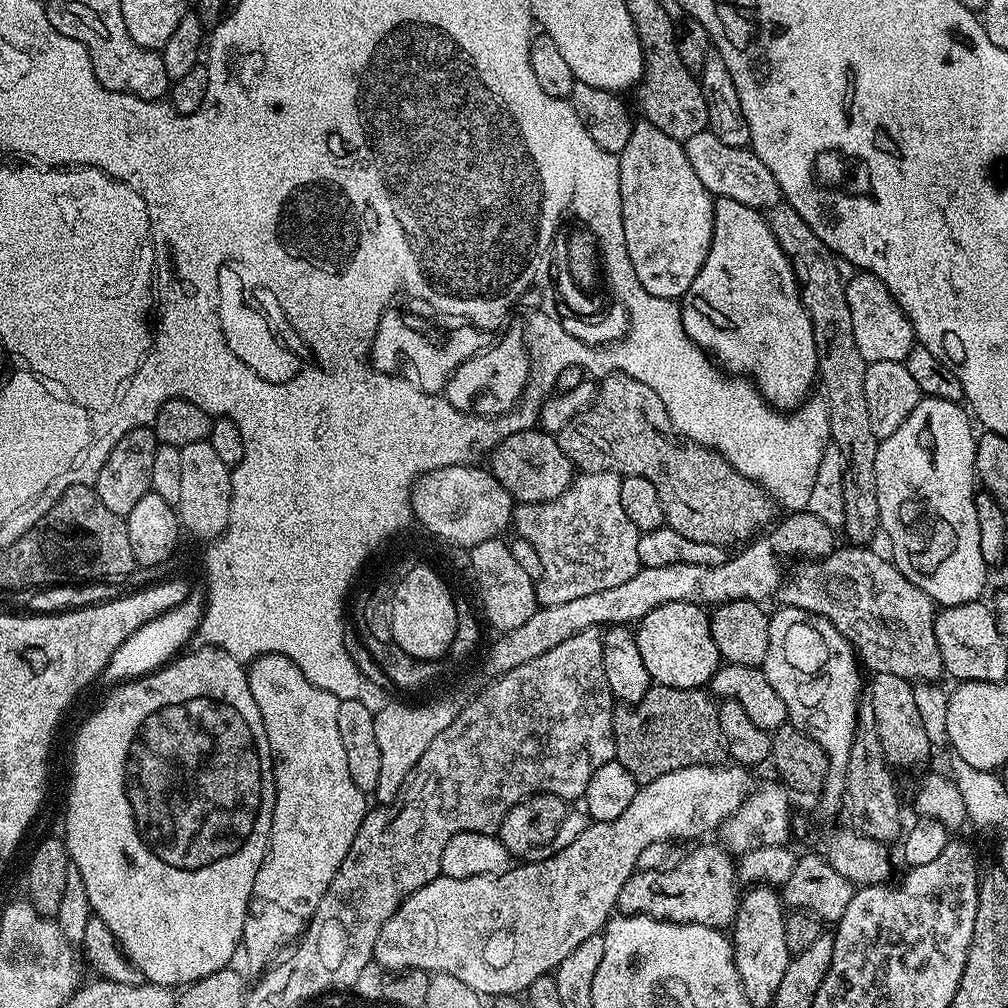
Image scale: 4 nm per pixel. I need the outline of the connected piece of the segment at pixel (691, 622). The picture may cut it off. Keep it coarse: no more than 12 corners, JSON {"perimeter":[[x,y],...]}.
{"perimeter":[[694,601],[650,609],[635,629],[657,684],[704,688],[722,663]]}

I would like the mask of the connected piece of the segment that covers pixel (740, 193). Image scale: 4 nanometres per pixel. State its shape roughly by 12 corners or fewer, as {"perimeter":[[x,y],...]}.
{"perimeter":[[710,130],[683,141],[712,197],[767,210],[780,187],[751,147]]}

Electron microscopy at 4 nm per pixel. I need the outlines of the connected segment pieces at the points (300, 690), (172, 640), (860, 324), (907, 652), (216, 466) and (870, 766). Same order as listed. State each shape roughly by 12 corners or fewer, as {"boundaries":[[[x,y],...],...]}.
{"boundaries":[[[247,665],[276,779],[242,937],[264,970],[308,925],[370,811],[338,697]],[[205,587],[144,623],[101,672],[114,686],[169,663],[204,615]],[[874,274],[844,289],[869,364],[903,362],[917,339]],[[868,546],[804,564],[781,605],[826,618],[865,669],[945,675],[934,602]],[[207,440],[179,448],[176,514],[211,542],[226,530],[230,465]],[[861,699],[850,748],[846,805],[851,827],[892,846],[900,796]]]}

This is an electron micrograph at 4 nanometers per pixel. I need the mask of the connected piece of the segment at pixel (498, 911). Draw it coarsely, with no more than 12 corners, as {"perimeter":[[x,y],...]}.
{"perimeter":[[747,767],[670,770],[497,876],[437,876],[384,970],[523,993],[603,933],[638,854],[707,837]]}

